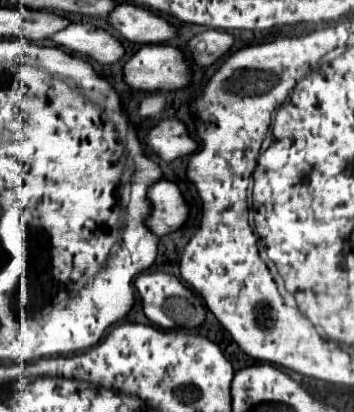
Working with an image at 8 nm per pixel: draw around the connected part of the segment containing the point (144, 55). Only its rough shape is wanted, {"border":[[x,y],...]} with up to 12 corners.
{"border":[[144,45],[124,65],[134,91],[180,89],[190,65],[170,45]]}

